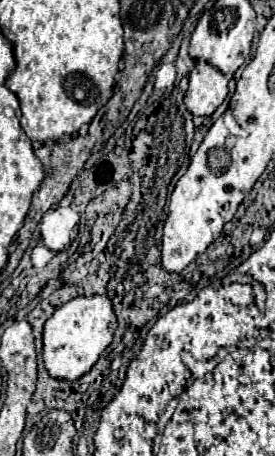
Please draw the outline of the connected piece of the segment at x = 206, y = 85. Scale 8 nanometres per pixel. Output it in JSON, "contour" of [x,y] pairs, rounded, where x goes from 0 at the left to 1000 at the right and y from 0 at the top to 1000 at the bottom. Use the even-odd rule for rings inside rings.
{"contour":[[[713,136],[684,167],[691,184],[669,206],[676,241],[698,254],[764,254],[829,206],[822,167],[756,136]]]}

